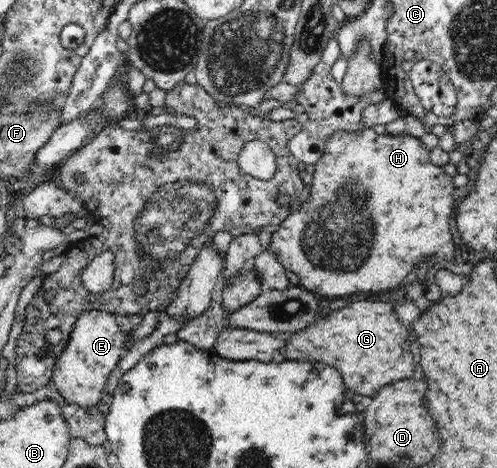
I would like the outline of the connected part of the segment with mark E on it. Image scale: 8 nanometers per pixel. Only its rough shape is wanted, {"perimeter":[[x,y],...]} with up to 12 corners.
{"perimeter":[[80,313],[51,376],[92,408],[125,353],[112,313]]}

